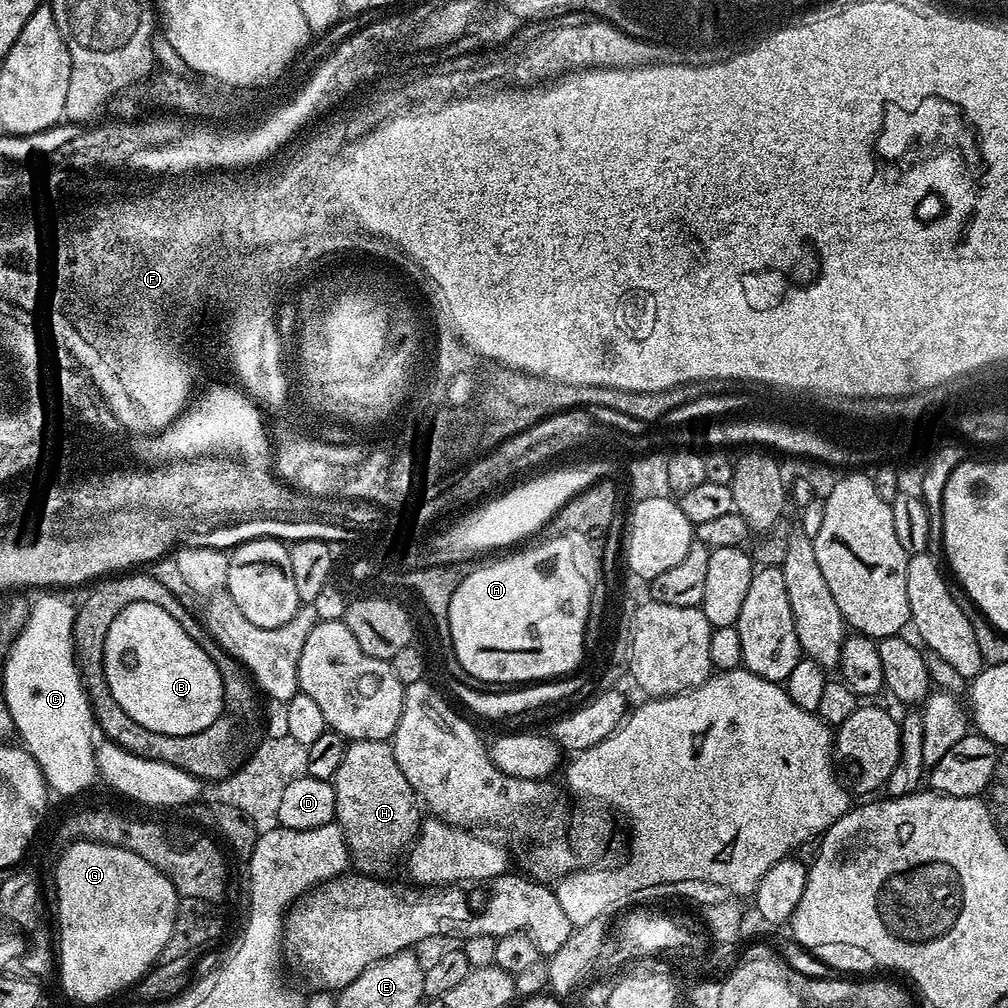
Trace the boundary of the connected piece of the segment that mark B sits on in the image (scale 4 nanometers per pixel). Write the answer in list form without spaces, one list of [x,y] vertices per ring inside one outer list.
[[[134,602],[127,604],[110,622],[110,630],[104,639],[104,673],[106,686],[110,686],[110,694],[114,694],[114,702],[138,722],[138,726],[146,726],[146,730],[164,728],[165,730],[191,730],[205,727],[210,714],[218,711],[218,667],[202,662],[202,654],[198,654],[199,646],[186,634],[185,630],[174,620],[162,606],[150,602]]]

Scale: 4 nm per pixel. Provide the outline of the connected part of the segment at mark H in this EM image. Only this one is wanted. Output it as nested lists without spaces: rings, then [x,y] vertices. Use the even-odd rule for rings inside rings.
[[[354,740],[345,747],[341,765],[331,778],[336,795],[336,819],[344,832],[344,840],[348,843],[348,855],[364,874],[384,874],[392,864],[396,855],[403,853],[416,839],[416,833],[422,823],[421,805],[417,793],[413,792],[406,774],[402,774],[402,766],[398,766],[398,758],[394,758],[394,750],[388,740]]]

